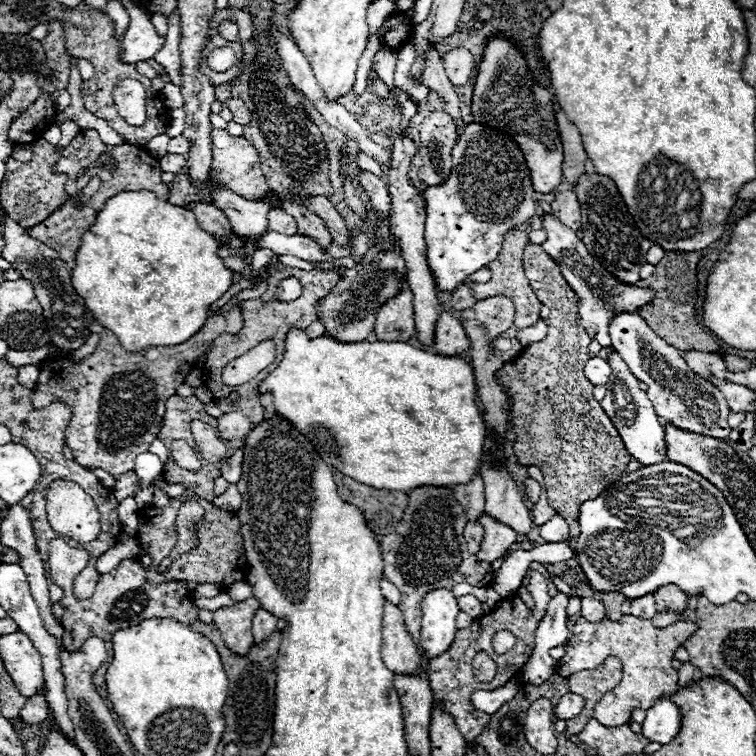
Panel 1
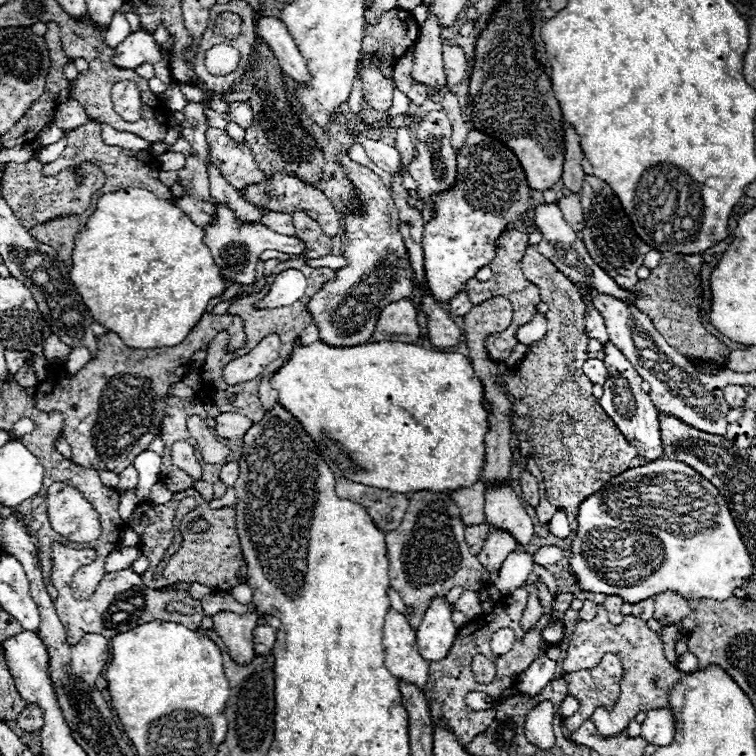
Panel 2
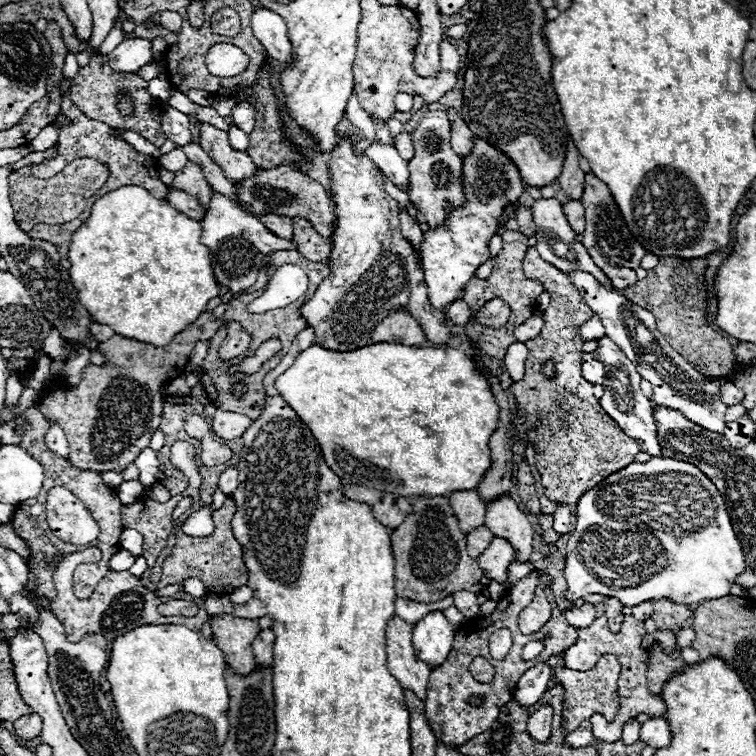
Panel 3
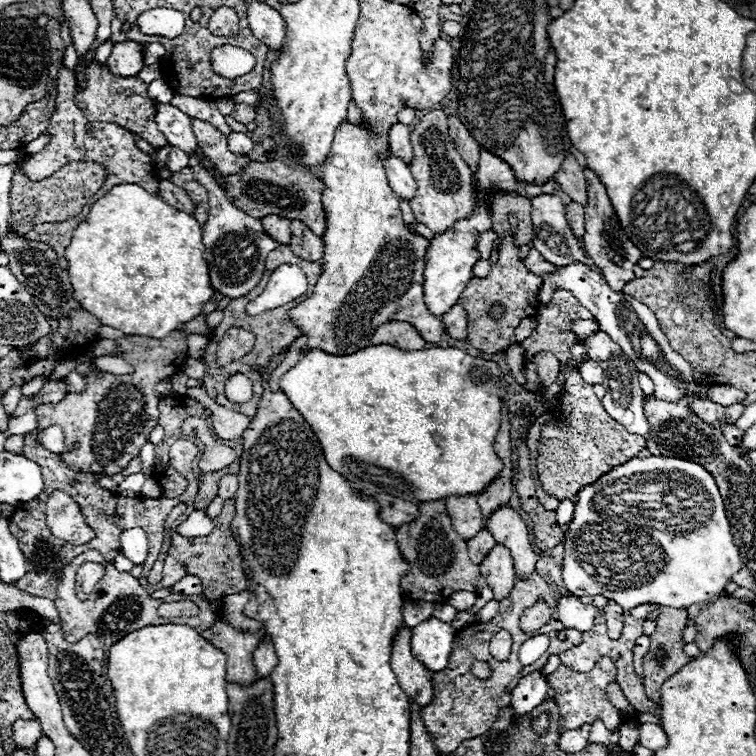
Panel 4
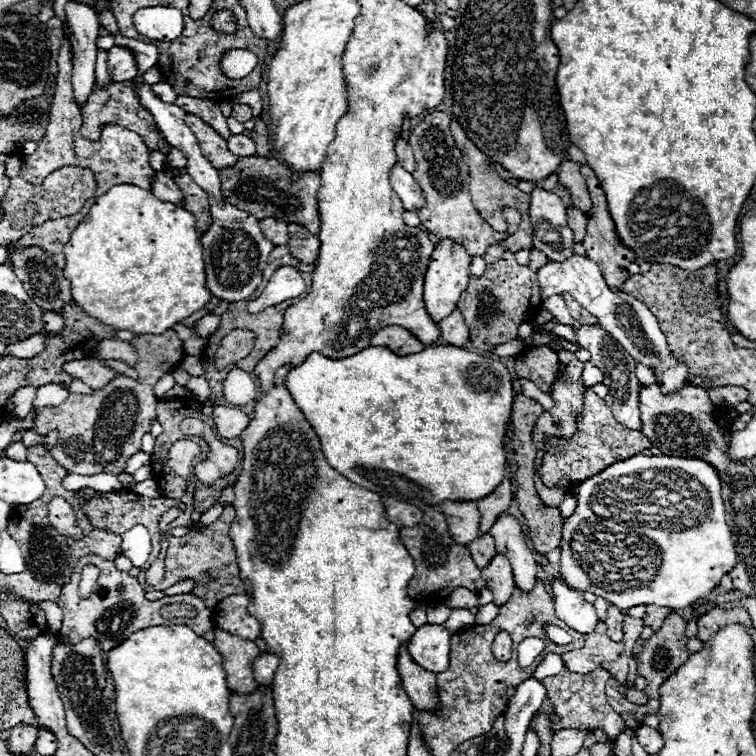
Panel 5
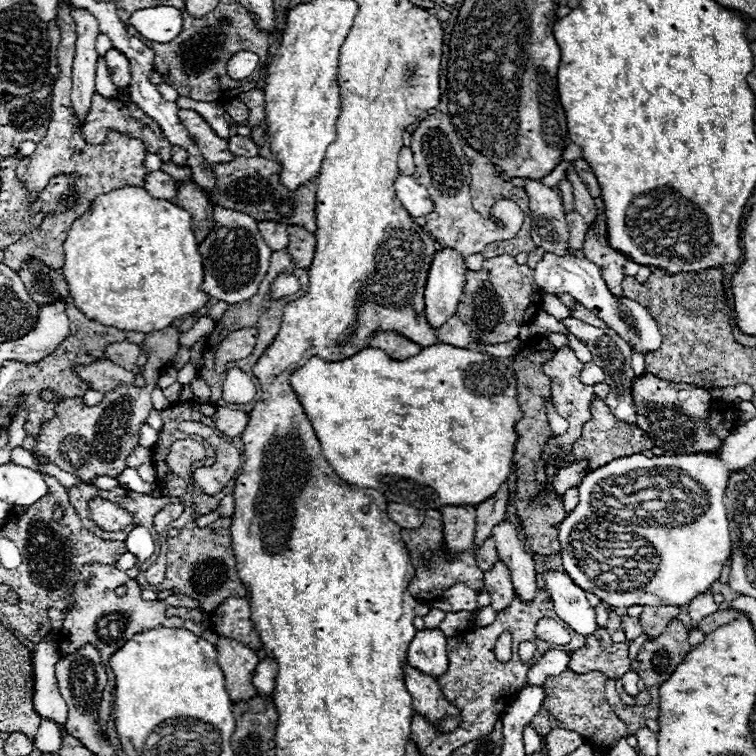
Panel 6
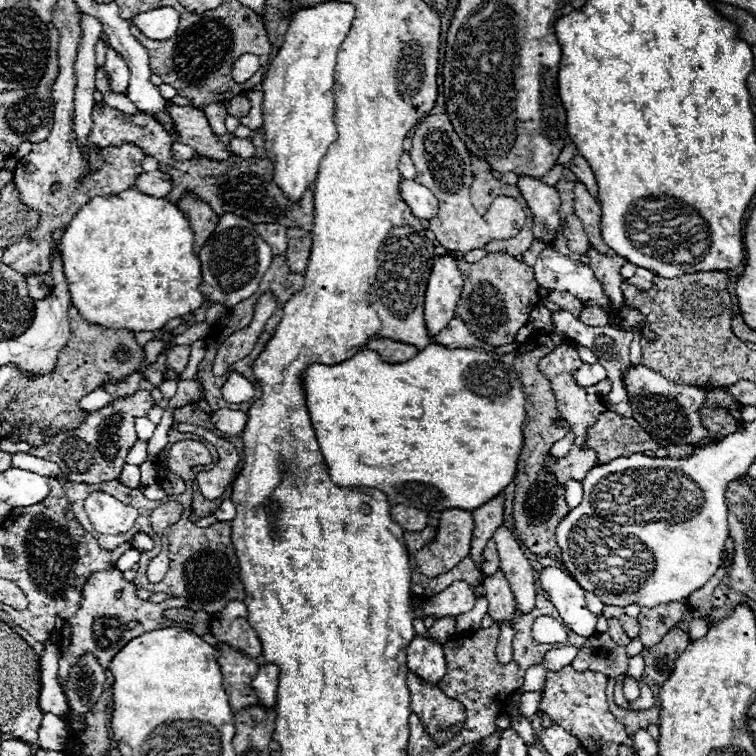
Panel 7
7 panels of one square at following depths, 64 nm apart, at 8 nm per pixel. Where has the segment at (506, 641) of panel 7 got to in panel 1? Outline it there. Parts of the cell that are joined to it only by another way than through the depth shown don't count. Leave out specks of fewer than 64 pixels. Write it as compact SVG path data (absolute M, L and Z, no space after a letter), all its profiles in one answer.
M507 630L498 632L498 634L494 636L494 640L492 640L492 646L494 646L494 652L496 652L496 654L508 652L514 644L516 644L516 638L514 638L512 632Z

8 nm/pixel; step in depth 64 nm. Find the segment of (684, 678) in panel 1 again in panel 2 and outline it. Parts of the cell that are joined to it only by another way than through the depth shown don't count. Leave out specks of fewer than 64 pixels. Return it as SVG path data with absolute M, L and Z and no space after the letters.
M686 652L686 656L680 656L678 660L680 660L680 662L678 662L678 670L680 670L682 674L692 674L692 672L698 670L698 660L696 660L690 652Z

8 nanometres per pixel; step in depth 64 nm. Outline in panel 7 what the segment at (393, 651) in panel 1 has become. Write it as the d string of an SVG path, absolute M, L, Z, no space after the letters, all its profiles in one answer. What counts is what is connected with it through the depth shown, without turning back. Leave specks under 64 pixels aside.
M408 670L408 690L412 696L412 712L422 720L428 734L436 734L440 728L448 728L456 722L464 722L466 712L458 700L448 698L438 686L428 684Z

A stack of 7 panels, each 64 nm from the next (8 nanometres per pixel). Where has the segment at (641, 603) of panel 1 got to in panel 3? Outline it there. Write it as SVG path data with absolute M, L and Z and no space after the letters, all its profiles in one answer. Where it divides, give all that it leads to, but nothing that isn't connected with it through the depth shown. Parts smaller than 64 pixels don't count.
M648 600L648 602L642 602L642 604L638 604L638 606L632 606L632 616L634 616L636 620L646 620L646 618L650 618L650 616L652 616L652 602Z

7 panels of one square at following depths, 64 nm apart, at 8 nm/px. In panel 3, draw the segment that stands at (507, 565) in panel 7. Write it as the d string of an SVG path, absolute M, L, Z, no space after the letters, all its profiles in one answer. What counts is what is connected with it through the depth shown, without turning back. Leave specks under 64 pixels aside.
M502 494L500 498L494 500L494 504L490 502L486 506L484 526L488 526L494 532L494 536L510 540L518 560L530 560L532 540L534 540L532 522L510 498L510 494Z

